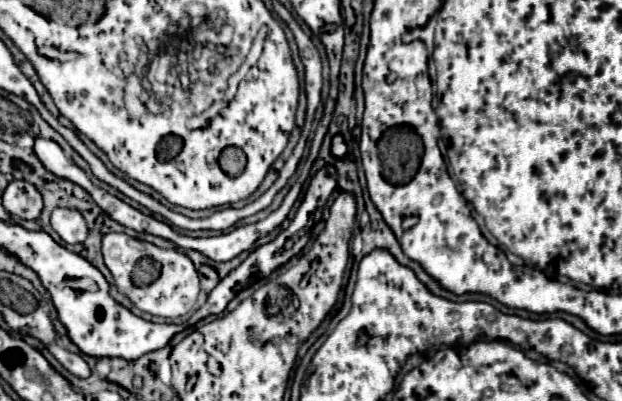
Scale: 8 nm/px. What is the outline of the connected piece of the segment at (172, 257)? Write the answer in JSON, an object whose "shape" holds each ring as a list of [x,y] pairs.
{"shape":[[[106,234],[102,254],[108,270],[114,276],[120,294],[128,296],[134,306],[153,316],[173,318],[192,310],[200,291],[200,278],[192,260],[180,250],[158,248],[150,242],[128,234]]]}

